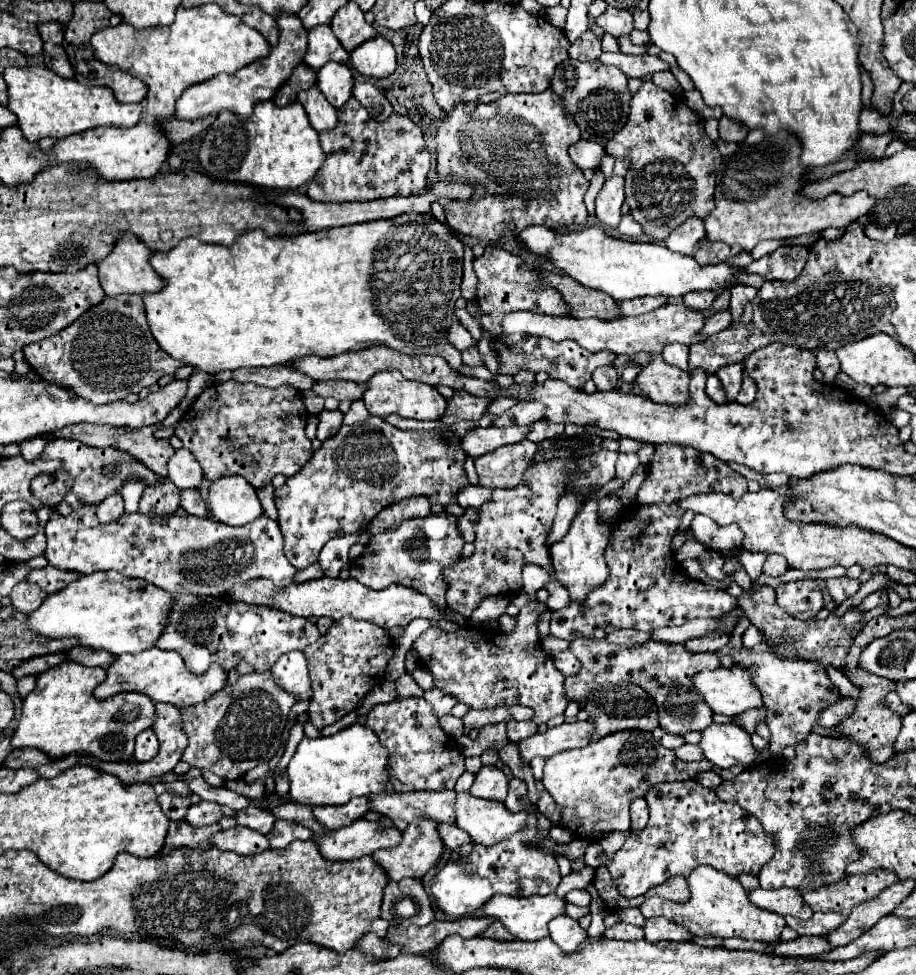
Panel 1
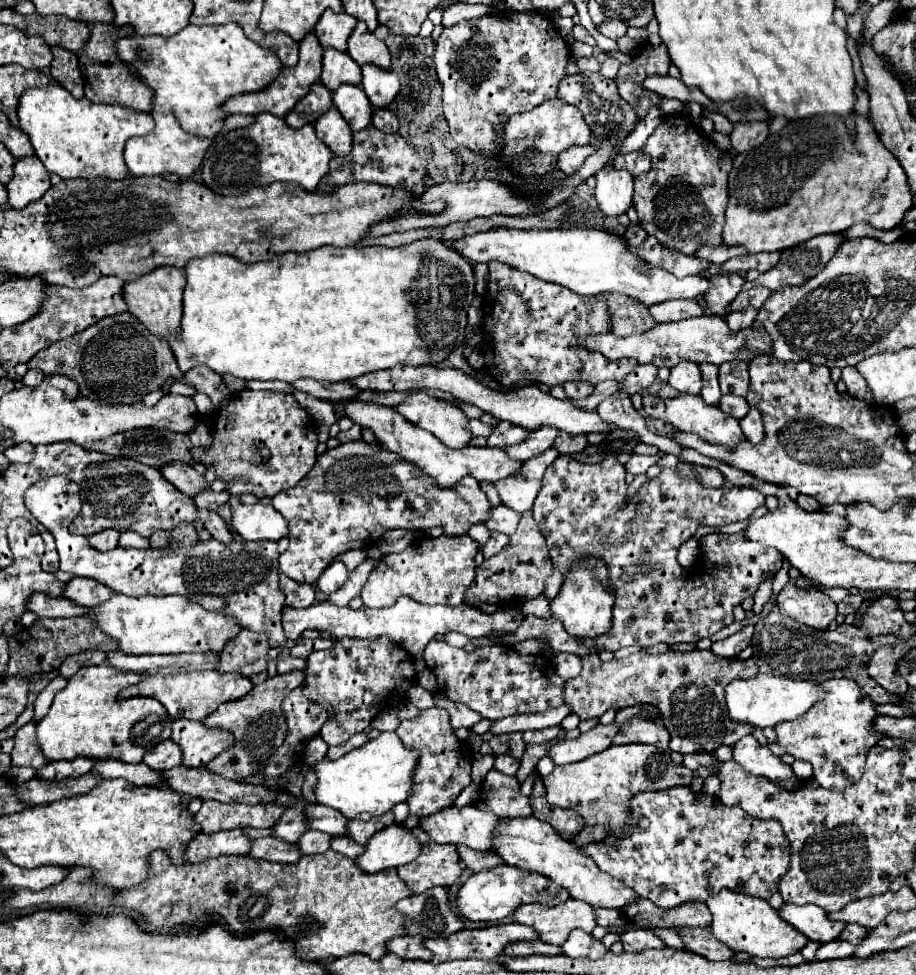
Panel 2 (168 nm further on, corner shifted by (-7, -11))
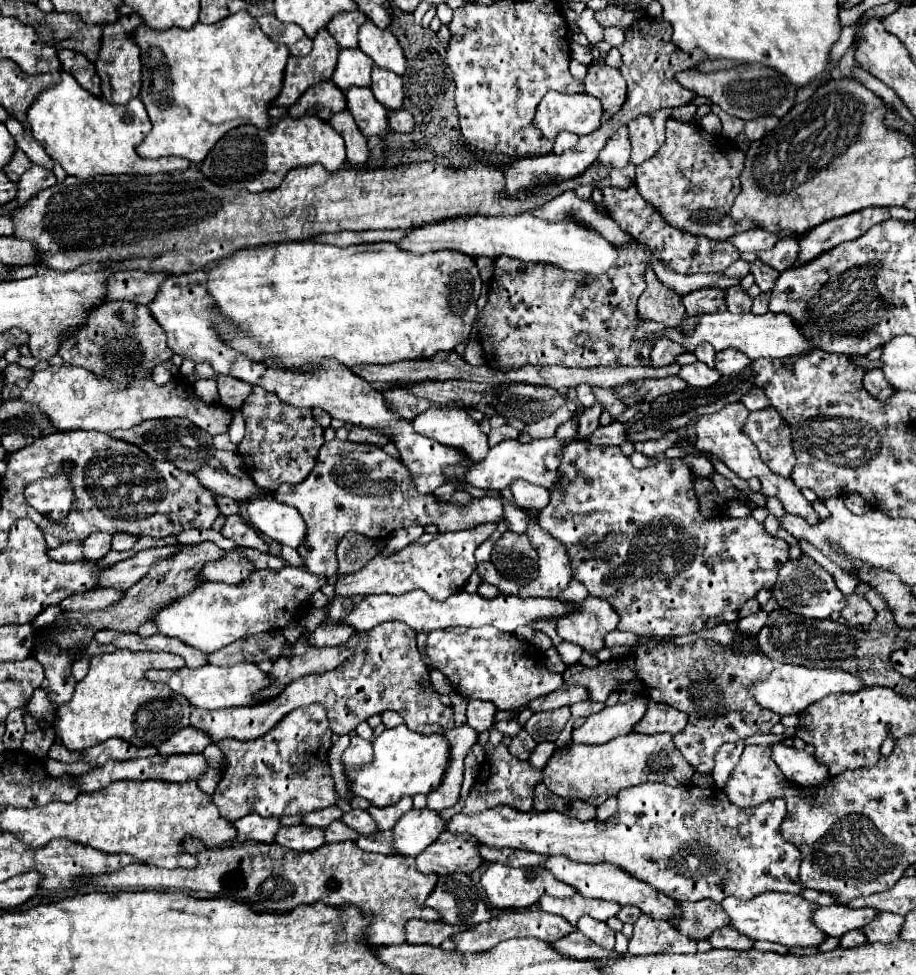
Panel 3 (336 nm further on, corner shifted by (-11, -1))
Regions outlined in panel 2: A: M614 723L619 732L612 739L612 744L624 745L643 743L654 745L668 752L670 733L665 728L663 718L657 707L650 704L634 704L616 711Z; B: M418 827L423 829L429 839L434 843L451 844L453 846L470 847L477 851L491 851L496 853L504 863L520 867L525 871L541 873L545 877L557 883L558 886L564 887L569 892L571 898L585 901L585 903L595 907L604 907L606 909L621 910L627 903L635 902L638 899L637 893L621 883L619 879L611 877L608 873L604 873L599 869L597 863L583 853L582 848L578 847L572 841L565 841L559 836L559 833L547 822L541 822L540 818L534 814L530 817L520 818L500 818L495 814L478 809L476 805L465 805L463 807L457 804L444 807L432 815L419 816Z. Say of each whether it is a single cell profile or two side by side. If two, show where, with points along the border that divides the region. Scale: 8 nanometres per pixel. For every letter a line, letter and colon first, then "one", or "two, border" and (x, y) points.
A: one
B: two, border (500, 818), (492, 831), (491, 849)

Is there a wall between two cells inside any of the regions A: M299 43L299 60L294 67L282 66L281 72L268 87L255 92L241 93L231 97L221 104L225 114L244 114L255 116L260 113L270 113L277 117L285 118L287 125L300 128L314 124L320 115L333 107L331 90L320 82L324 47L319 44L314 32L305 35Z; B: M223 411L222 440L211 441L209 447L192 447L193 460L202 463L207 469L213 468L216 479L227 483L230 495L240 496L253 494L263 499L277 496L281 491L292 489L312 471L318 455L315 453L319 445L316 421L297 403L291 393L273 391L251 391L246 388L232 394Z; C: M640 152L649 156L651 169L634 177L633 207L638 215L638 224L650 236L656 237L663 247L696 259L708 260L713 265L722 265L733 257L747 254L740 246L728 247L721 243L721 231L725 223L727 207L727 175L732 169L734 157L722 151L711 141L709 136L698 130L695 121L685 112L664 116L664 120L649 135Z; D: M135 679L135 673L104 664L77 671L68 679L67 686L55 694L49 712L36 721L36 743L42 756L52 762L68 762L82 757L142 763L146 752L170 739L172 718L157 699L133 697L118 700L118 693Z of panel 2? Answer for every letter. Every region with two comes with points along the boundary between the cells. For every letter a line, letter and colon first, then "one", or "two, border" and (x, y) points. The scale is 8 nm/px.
A: two, border (319, 82), (315, 82), (309, 88), (285, 117)
B: one
C: two, border (718, 245), (705, 243), (691, 254)
D: one

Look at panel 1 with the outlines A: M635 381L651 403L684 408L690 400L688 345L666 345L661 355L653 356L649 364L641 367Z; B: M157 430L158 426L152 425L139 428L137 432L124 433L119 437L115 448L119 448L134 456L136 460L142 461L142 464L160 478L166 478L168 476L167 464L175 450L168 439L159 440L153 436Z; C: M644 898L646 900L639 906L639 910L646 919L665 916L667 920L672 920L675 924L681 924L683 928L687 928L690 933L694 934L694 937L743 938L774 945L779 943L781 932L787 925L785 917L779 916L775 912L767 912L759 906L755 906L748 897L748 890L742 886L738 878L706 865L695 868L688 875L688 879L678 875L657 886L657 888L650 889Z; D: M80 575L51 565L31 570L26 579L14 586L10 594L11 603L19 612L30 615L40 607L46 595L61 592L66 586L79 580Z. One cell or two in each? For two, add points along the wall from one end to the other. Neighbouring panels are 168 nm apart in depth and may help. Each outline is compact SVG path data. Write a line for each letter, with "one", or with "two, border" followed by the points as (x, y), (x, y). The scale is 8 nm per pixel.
A: two, border (661, 355), (667, 363), (688, 373)
B: one
C: two, border (687, 879), (690, 897), (684, 902), (675, 902), (659, 896), (651, 896), (646, 899)
D: two, border (24, 579), (36, 583), (47, 594)

